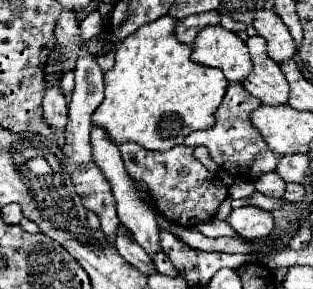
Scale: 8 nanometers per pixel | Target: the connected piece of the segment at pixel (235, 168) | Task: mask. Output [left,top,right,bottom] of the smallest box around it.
[185,82,281,180]

